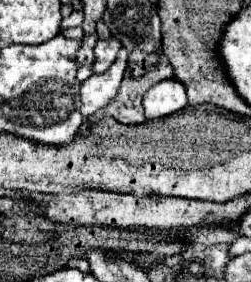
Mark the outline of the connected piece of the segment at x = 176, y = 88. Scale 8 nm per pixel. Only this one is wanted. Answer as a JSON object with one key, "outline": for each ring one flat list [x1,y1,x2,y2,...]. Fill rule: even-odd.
{"outline":[[167,78,167,80,161,80,159,84,155,84,145,94,145,100,143,100,147,120,169,116,177,110,183,110,185,106,187,106,185,86,175,78]]}

